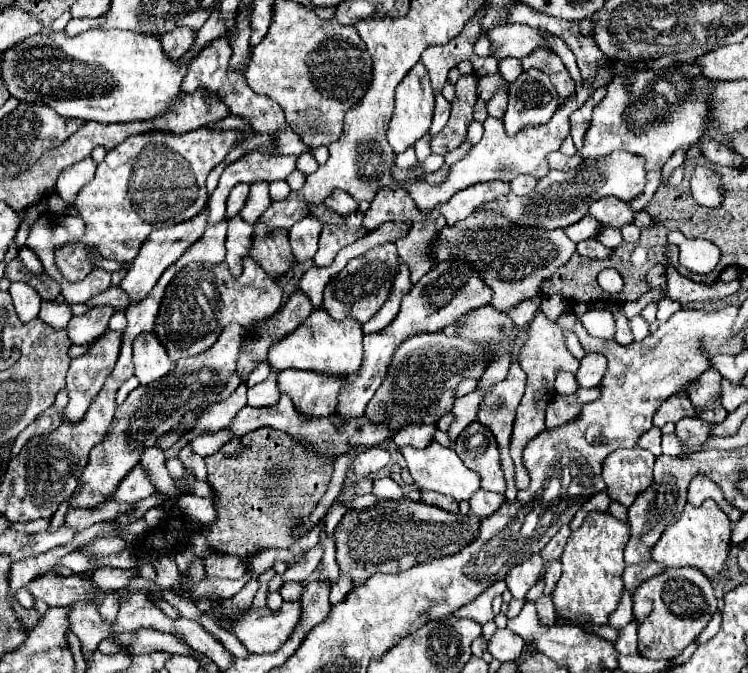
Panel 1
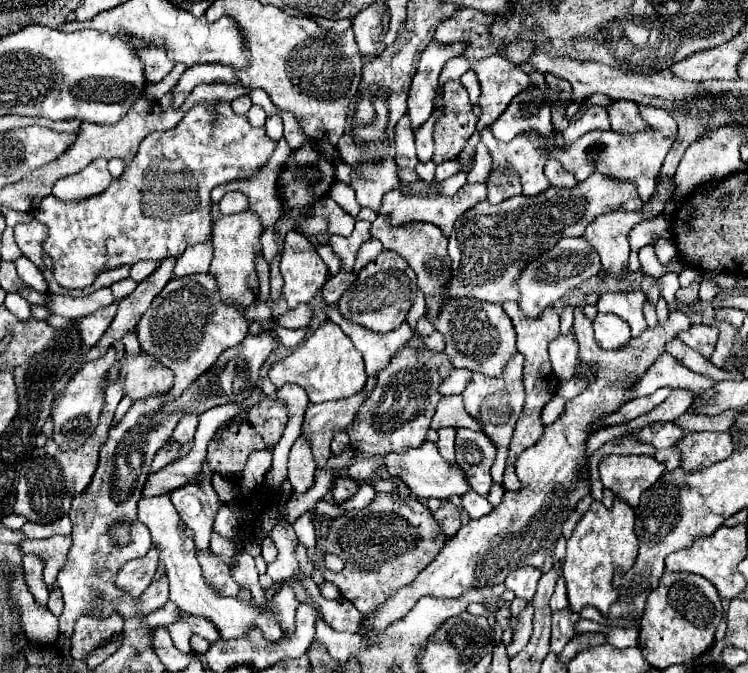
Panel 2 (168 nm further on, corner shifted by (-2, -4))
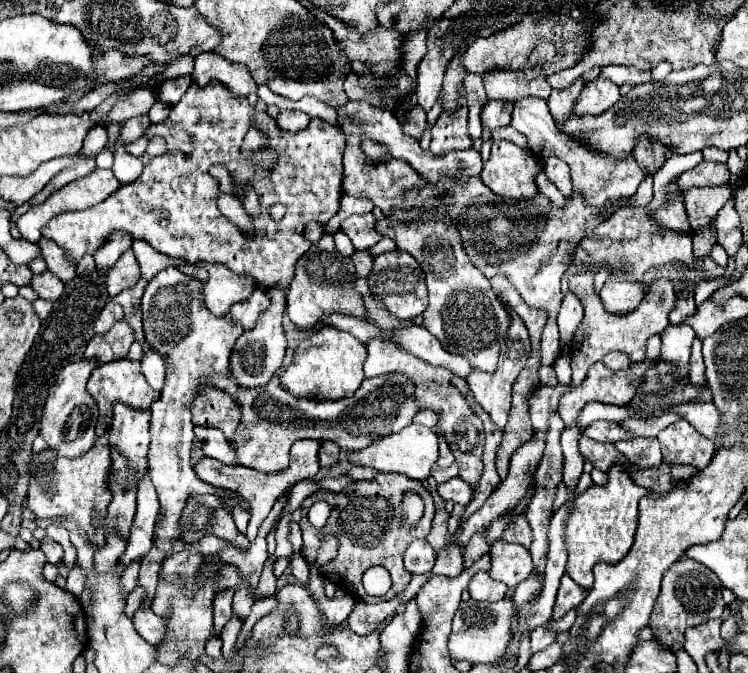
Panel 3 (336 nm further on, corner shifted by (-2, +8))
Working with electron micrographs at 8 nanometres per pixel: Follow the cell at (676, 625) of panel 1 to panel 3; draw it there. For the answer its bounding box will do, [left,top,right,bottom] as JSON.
[649,558,725,650]

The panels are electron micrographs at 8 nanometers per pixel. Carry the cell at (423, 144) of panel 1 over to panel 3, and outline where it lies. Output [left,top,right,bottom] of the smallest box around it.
[403,106,429,138]

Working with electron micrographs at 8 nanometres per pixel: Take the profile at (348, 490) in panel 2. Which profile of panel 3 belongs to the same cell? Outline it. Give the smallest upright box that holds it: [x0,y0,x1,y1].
[319,440,341,468]

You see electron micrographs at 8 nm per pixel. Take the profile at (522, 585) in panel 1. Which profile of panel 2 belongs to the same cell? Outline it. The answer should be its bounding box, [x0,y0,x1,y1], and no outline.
[505,566,541,602]

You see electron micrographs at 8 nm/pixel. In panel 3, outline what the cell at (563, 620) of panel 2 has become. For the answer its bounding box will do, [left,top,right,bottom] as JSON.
[531,624,557,654]

